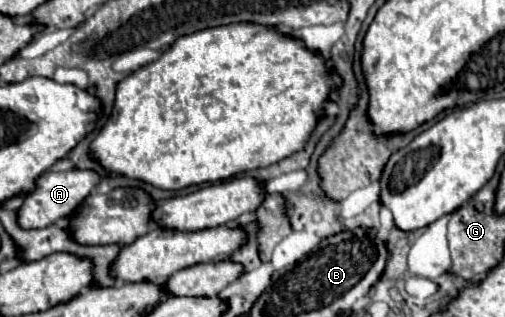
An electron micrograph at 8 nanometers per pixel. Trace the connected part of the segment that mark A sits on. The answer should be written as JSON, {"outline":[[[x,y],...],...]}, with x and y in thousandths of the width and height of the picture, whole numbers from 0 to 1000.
{"outline":[[[121,539],[121,546],[85,546],[69,571],[69,596],[50,615],[46,647],[34,666],[34,710],[42,722],[77,722],[93,716],[117,691],[129,691],[149,672],[160,634],[180,609],[180,596],[196,577],[196,552],[184,539]]]}

